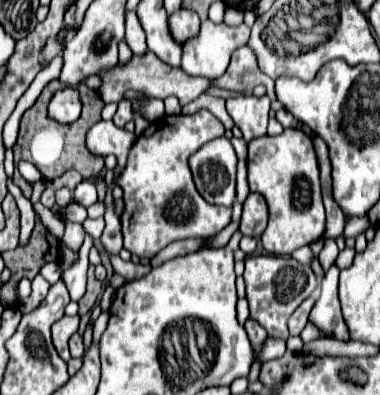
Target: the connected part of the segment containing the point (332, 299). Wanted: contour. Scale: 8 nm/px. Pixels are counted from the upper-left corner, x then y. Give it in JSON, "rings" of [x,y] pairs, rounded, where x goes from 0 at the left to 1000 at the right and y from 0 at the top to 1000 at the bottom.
{"rings":[[[871,673],[845,714],[845,749],[834,754],[813,795],[813,815],[834,825],[861,856],[924,861],[887,759],[887,704],[892,704],[892,684]]]}

